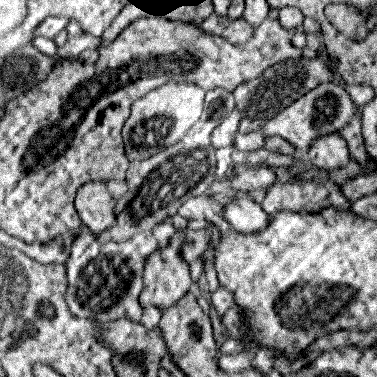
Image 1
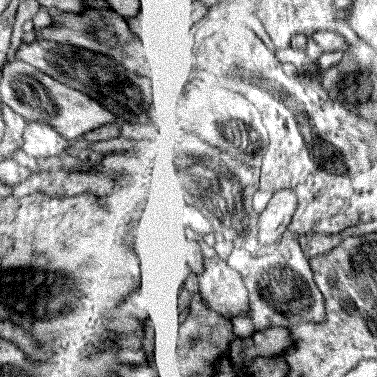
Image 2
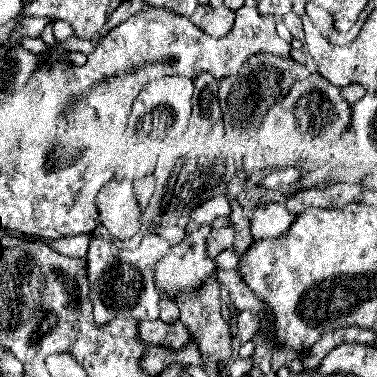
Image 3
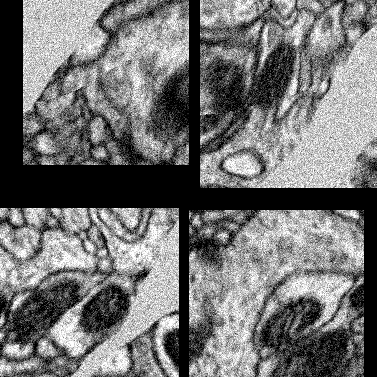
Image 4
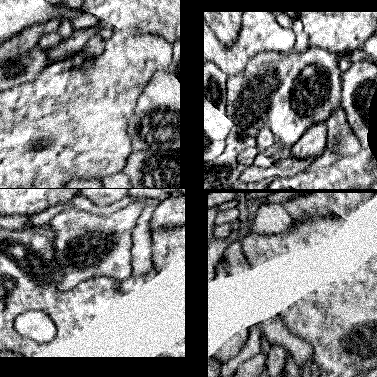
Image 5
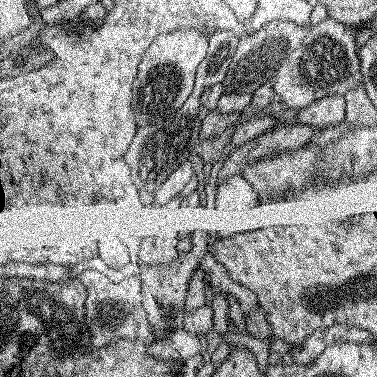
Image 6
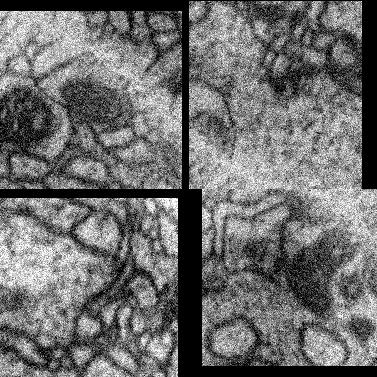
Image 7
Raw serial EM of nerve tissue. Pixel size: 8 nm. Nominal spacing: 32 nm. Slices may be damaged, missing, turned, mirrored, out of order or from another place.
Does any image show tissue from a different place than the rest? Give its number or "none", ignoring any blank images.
none

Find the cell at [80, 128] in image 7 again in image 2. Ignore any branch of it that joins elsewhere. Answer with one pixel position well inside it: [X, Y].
[107, 132]

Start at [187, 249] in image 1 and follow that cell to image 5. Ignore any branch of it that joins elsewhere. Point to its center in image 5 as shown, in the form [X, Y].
[226, 217]

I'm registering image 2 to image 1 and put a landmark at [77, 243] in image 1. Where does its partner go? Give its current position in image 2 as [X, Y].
[295, 245]

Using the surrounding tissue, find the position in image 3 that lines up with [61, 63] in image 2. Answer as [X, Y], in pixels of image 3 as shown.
[276, 75]

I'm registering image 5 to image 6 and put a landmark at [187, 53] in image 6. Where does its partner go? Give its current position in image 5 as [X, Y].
[215, 121]

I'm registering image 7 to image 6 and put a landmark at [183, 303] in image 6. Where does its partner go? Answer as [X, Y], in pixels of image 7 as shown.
[160, 304]

